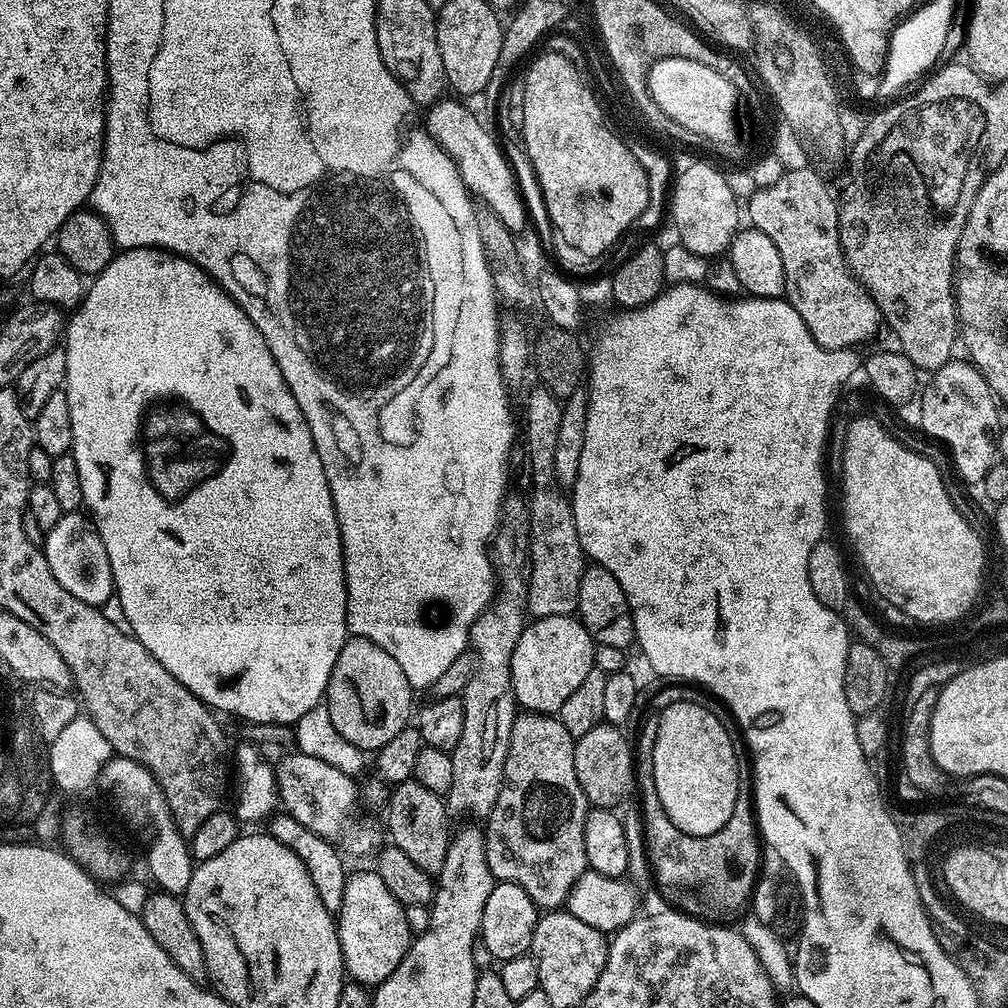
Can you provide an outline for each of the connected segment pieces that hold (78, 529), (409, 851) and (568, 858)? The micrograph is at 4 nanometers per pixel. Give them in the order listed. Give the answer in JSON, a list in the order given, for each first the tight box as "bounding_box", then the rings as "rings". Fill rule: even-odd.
[{"bounding_box":[42,512,114,606],"rings":[[[65,512],[58,526],[54,526],[45,535],[42,551],[54,578],[58,578],[58,582],[62,582],[62,586],[66,586],[66,590],[70,590],[74,598],[82,598],[82,602],[87,604],[103,606],[114,595],[106,546],[102,546],[102,538],[96,525],[87,515],[80,512]]]},{"bounding_box":[388,779,450,874],"rings":[[[416,779],[395,785],[391,792],[392,797],[388,800],[388,832],[392,835],[391,843],[398,850],[402,850],[402,854],[407,854],[410,862],[414,862],[414,866],[418,866],[430,874],[438,874],[442,870],[442,862],[446,862],[446,850],[450,839],[450,831],[448,832],[450,813],[445,797],[434,793],[433,790],[428,790]]]},{"bounding_box":[483,712,590,910],"rings":[[[542,712],[517,715],[506,754],[504,784],[500,788],[498,802],[494,802],[494,810],[486,818],[488,828],[483,829],[486,862],[493,877],[506,884],[522,886],[540,910],[563,909],[570,890],[574,890],[574,882],[589,871],[584,819],[590,805],[582,794],[582,786],[578,786],[578,774],[574,770],[575,749],[576,740],[555,715]]]}]

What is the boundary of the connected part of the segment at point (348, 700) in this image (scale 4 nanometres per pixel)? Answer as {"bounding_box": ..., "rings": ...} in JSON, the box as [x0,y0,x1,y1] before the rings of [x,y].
{"bounding_box":[326,636,414,754],"rings":[[[352,636],[344,641],[338,662],[334,662],[334,670],[330,674],[326,707],[330,710],[330,719],[334,721],[338,734],[342,734],[346,742],[354,742],[354,746],[361,748],[365,754],[375,753],[377,748],[386,746],[390,738],[395,738],[403,728],[409,727],[414,716],[412,696],[414,689],[406,674],[402,674],[402,666],[398,666],[398,662],[394,662],[394,658],[390,658],[382,646],[374,646],[374,642],[361,636]]]}

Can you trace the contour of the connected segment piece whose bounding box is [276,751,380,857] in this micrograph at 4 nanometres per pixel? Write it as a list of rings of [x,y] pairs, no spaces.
[[[293,751],[291,755],[276,768],[276,784],[280,787],[283,811],[298,818],[298,822],[302,822],[306,830],[314,830],[314,834],[326,838],[349,857],[364,856],[372,851],[375,853],[380,836],[376,833],[375,822],[360,816],[357,781],[342,774],[342,770],[334,770],[334,766],[329,766],[318,758],[310,758],[298,751]]]

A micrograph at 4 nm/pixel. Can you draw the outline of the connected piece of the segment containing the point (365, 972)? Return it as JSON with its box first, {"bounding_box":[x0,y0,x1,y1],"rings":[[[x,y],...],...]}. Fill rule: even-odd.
{"bounding_box":[336,871,414,986],"rings":[[[376,871],[360,872],[357,876],[349,875],[342,894],[342,906],[338,913],[336,932],[340,935],[347,975],[355,983],[365,986],[378,985],[386,978],[390,978],[390,974],[394,974],[400,963],[408,957],[414,933],[406,922],[404,907],[405,905],[398,902],[398,898],[394,898],[394,894],[390,894],[390,890],[386,890],[386,882],[382,882],[382,878]]]}

